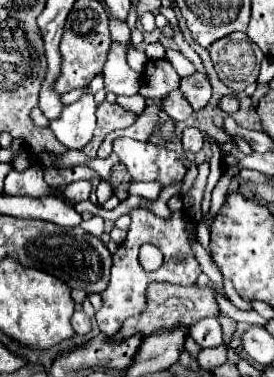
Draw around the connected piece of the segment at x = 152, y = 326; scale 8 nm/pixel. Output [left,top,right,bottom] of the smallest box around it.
[113,283,219,341]

